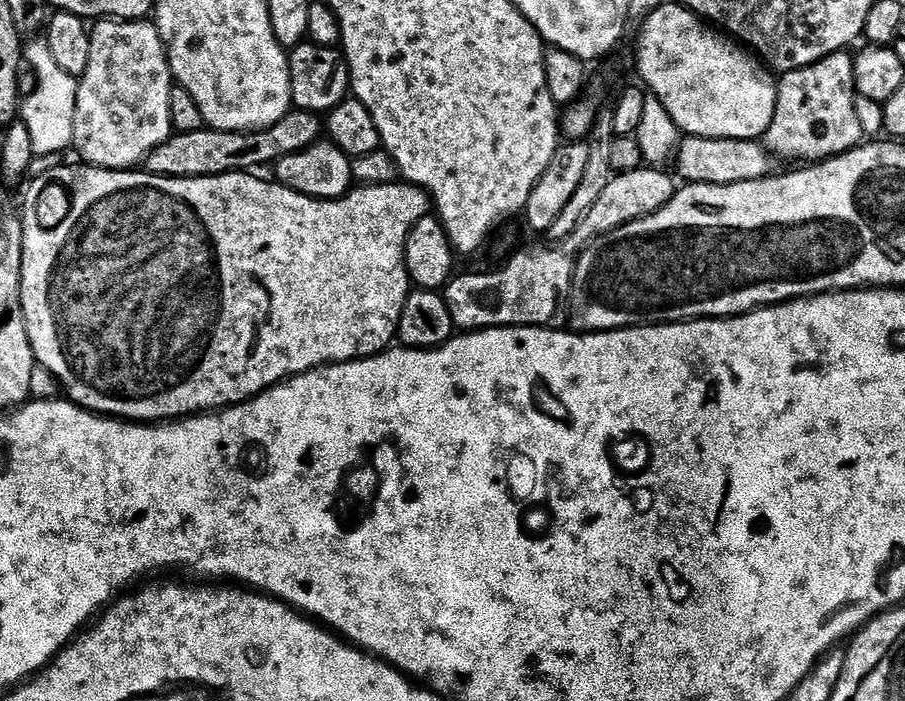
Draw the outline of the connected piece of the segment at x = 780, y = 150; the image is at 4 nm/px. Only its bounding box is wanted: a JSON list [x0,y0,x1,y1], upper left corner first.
[762,51,866,162]

